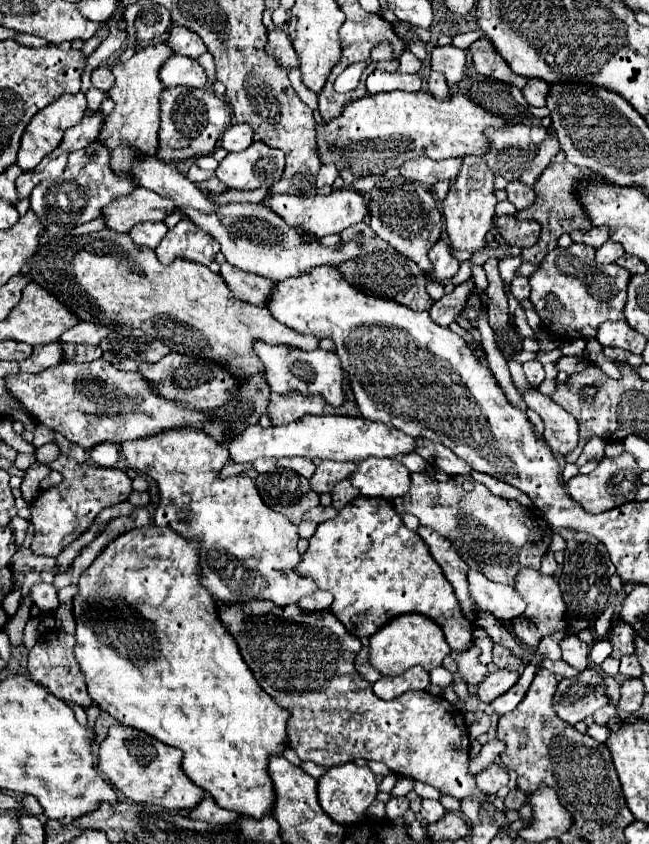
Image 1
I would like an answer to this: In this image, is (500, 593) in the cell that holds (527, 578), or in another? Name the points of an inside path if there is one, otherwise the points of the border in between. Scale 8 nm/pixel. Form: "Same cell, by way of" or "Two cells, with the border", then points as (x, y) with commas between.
Two cells, with the border (509, 626), (516, 619), (531, 621), (530, 616), (526, 613), (525, 601), (514, 587)

